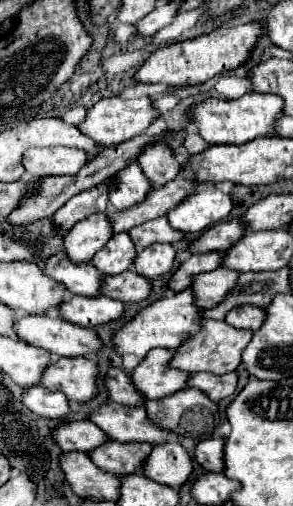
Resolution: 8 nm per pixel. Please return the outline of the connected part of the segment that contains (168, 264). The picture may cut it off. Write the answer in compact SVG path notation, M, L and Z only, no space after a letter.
M154 245L146 247L138 253L138 259L134 259L134 269L146 279L154 279L158 275L164 275L174 265L174 247L172 245Z

